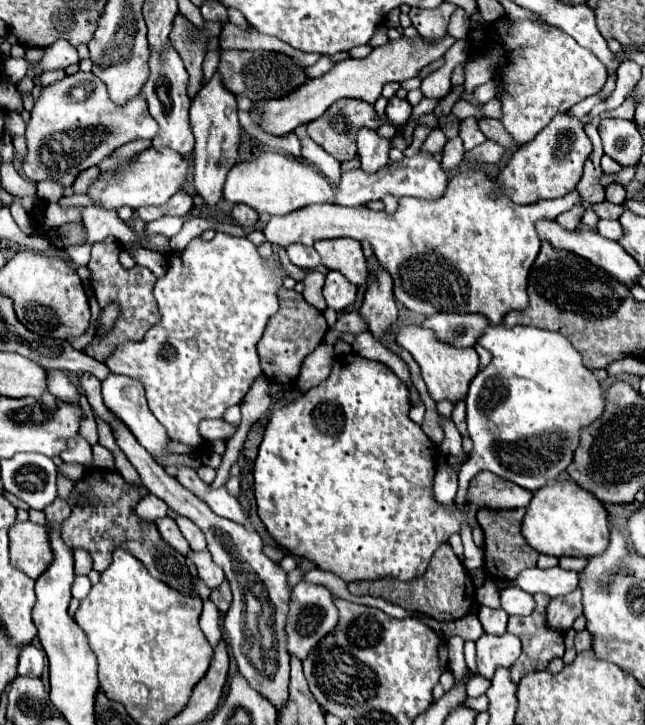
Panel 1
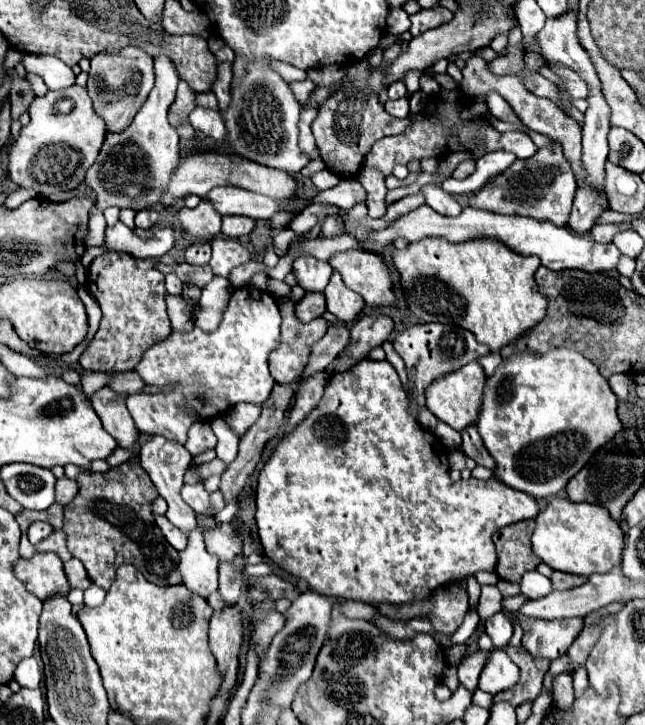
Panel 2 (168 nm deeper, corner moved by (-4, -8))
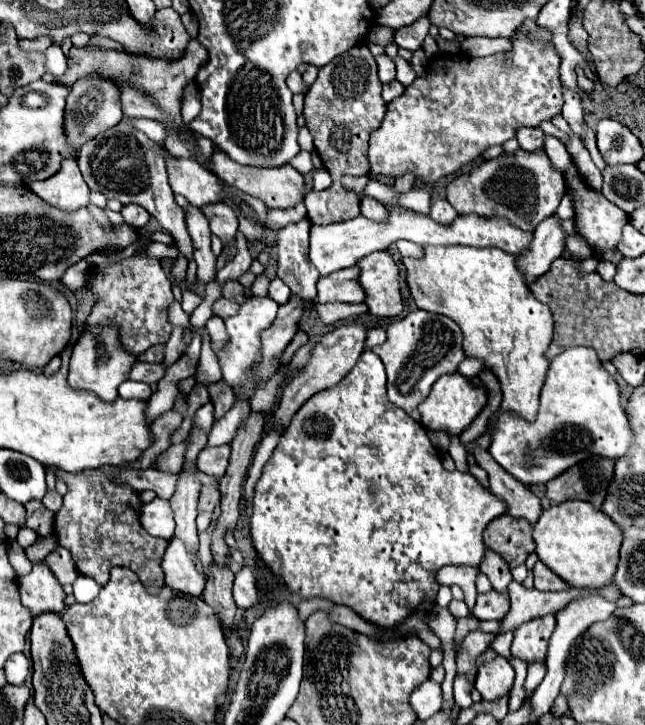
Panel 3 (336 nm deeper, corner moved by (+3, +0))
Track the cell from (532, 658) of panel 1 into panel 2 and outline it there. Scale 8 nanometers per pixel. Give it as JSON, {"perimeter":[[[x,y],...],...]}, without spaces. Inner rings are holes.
{"perimeter":[[[507,645],[505,651],[507,651],[507,653],[511,655],[511,659],[519,665],[519,669],[521,669],[521,679],[519,679],[519,683],[517,683],[513,689],[503,691],[503,693],[497,693],[497,695],[493,697],[493,701],[495,701],[495,703],[499,703],[499,701],[509,701],[513,707],[521,705],[521,703],[525,703],[525,701],[533,701],[533,699],[541,693],[541,689],[543,689],[543,677],[545,677],[545,673],[547,673],[547,669],[537,669],[541,659],[531,657],[523,647],[521,647],[521,649],[515,649],[515,647]]]}

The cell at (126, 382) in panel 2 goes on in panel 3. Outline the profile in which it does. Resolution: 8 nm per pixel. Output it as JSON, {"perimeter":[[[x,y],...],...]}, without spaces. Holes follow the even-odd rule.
{"perimeter":[[[134,363],[128,379],[130,381],[144,381],[144,383],[158,383],[164,375],[164,365],[150,365],[150,363]]]}

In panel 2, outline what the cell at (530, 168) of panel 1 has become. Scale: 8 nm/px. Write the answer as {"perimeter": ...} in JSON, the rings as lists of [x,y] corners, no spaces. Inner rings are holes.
{"perimeter":[[[559,143],[539,149],[531,159],[517,159],[503,173],[485,183],[477,193],[469,197],[469,205],[503,215],[523,215],[537,221],[549,221],[563,227],[571,213],[571,201],[577,191],[577,183],[569,161],[563,155]]]}

